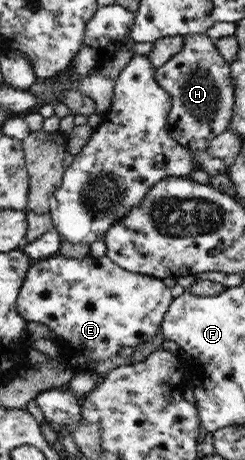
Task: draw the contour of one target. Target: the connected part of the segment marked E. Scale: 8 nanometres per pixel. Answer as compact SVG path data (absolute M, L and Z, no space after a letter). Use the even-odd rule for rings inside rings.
M57 254L33 261L21 285L16 306L25 319L47 326L53 333L53 341L69 342L79 354L96 363L117 354L124 346L135 348L157 334L173 299L162 279L123 270L107 254L82 259Z

